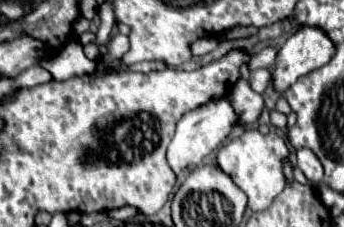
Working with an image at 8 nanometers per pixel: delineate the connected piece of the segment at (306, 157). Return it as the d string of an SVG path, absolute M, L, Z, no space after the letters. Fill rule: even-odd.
M299 149L297 151L297 167L305 173L305 177L309 181L313 181L313 183L323 181L323 165L311 149Z

